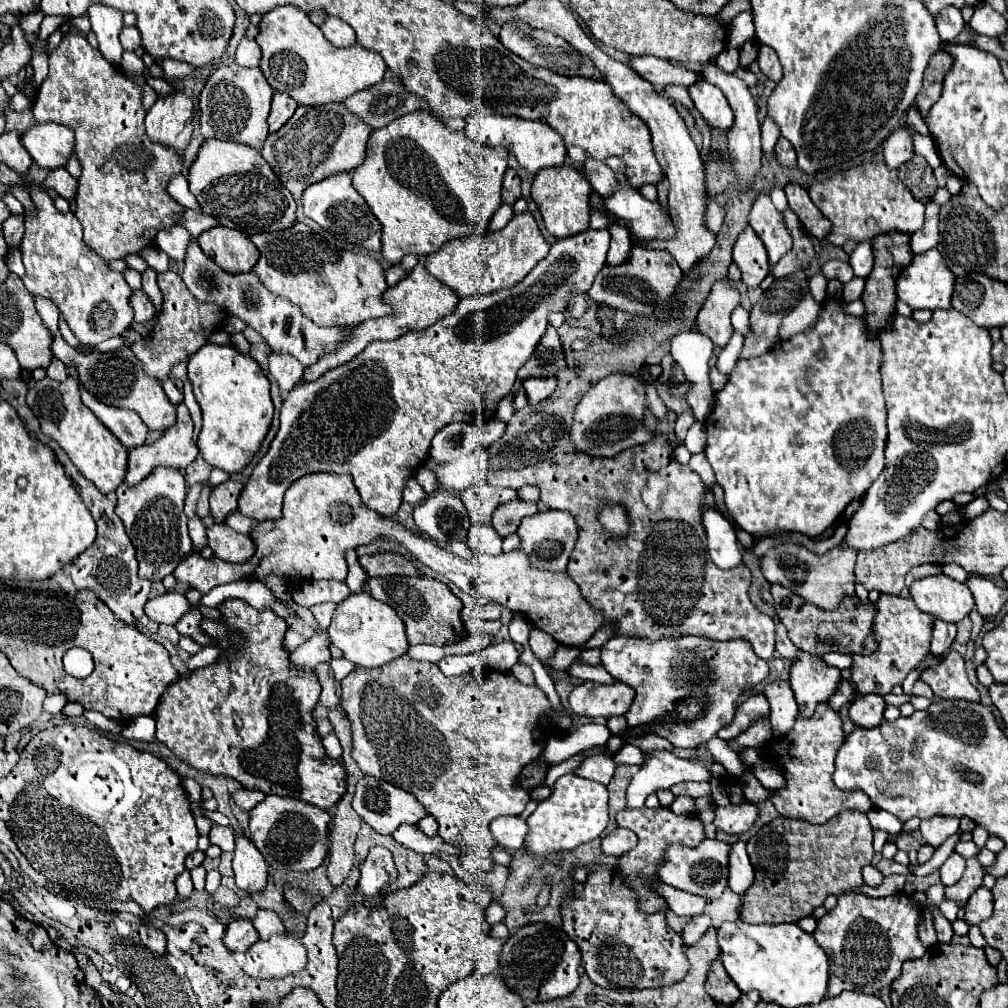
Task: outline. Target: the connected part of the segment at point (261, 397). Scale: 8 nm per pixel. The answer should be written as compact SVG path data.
M205 343L189 359L189 379L203 411L203 427L197 439L199 453L211 467L227 473L243 471L259 451L271 427L275 409L267 375L251 355L243 355L229 345Z

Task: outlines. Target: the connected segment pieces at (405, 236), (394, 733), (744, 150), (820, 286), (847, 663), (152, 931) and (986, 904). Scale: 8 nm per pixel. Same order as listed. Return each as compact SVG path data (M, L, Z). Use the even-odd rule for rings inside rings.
M413 111L383 129L375 129L367 143L365 161L353 171L353 187L383 227L383 257L395 265L407 253L431 255L451 239L485 235L493 213L501 207L501 181L507 171L507 157L509 151L505 147L479 145L467 139L463 131L451 131L429 111Z
M407 655L399 657L399 659L393 659L391 663L385 663L383 667L375 667L375 669L365 669L365 667L357 667L355 671L351 671L343 681L341 681L341 707L343 711L347 713L349 721L351 721L351 735L353 735L353 759L357 761L359 769L365 773L365 775L371 775L371 777L377 777L377 779L383 779L399 789L405 789L409 793L413 793L427 809L429 815L433 815L439 823L439 835L447 841L447 843L453 843L453 845L463 845L465 847L465 853L461 857L461 867L467 869L467 871L473 871L473 873L489 873L491 867L495 865L495 861L491 859L491 851L495 847L499 847L499 843L493 839L491 831L489 831L489 823L499 817L499 815L521 815L521 811L525 809L527 801L531 799L529 797L529 789L523 789L517 785L517 777L521 773L521 769L525 765L529 765L531 761L535 761L541 751L543 751L543 737L541 737L541 729L539 729L539 719L541 717L551 717L556 725L564 730L571 729L573 727L573 719L571 719L571 713L567 709L561 711L554 711L547 699L547 695L537 689L537 687L529 687L529 685L523 685L519 683L513 673L501 673L501 671L489 671L489 679L485 679L483 675L461 675L461 677L445 677L441 673L441 669L433 663L425 663L425 661L415 661Z
M705 63L699 69L701 77L713 85L717 85L725 97L729 99L733 111L735 111L735 123L729 129L729 157L733 163L733 169L737 173L737 179L741 185L747 185L751 179L757 177L759 169L761 169L761 129L759 129L759 121L757 121L757 105L755 99L749 93L749 87L735 77L733 73L725 73L723 69L719 69L715 63Z
M819 271L819 273L815 273L811 279L809 279L809 289L811 289L811 293L813 293L813 299L817 301L817 303L823 303L825 301L825 297L827 297L827 277Z
M827 653L823 655L823 661L831 667L837 667L837 669L849 669L851 667L851 657L849 655L841 655L841 653Z
M141 925L139 927L139 937L141 937L141 943L145 947L149 947L153 953L159 953L159 955L167 953L167 939L165 939L163 931L159 931L155 927Z
M981 885L981 887L969 897L969 901L967 901L967 905L965 905L965 919L967 919L971 925L979 925L981 921L989 919L991 913L993 913L993 893Z

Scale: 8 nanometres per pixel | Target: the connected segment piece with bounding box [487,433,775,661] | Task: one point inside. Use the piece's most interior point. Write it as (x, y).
(654, 584)

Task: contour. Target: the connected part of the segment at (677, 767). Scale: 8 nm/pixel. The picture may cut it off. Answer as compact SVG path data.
M651 751L641 771L631 779L627 789L627 807L643 807L645 797L675 783L711 781L709 769L697 759L679 759L669 751Z

